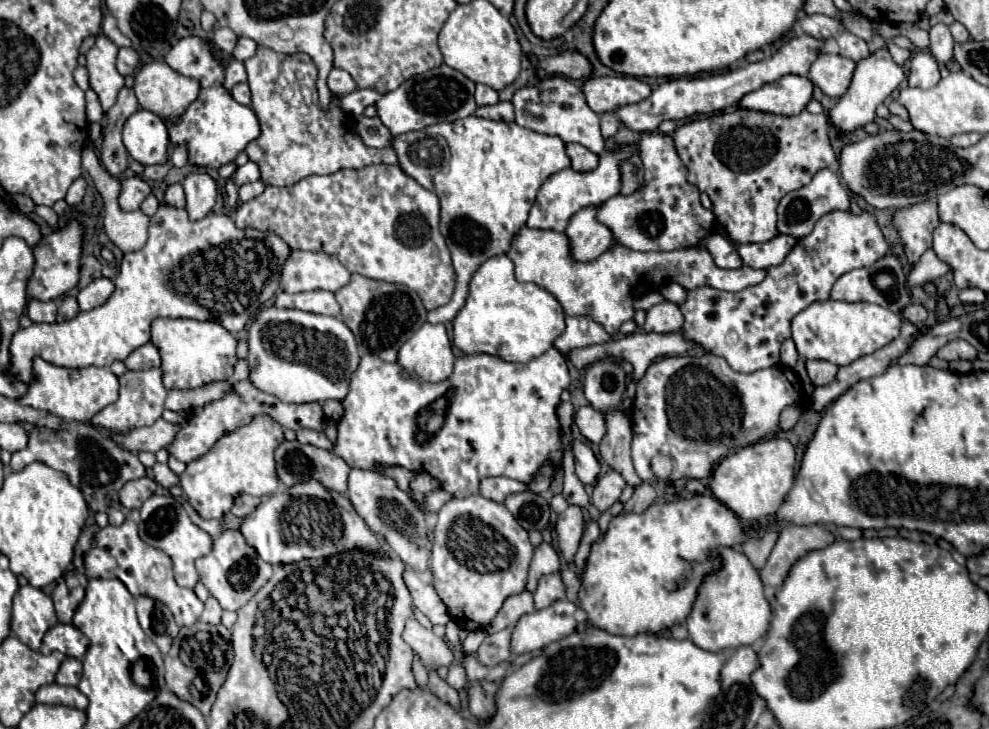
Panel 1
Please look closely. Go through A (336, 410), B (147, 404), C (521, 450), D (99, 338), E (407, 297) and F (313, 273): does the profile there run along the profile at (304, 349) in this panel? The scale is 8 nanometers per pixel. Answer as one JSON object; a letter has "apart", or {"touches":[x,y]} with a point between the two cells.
{"A":{"touches":[330,398]},"B":"apart","C":{"touches":[350,378]},"D":{"touches":[261,309]},"E":{"touches":[352,333]},"F":"apart"}

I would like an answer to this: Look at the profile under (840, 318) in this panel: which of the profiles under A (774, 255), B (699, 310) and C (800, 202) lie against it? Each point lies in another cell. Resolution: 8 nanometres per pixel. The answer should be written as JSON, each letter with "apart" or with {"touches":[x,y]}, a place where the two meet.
{"A":"apart","B":{"touches":[801,311]},"C":"apart"}

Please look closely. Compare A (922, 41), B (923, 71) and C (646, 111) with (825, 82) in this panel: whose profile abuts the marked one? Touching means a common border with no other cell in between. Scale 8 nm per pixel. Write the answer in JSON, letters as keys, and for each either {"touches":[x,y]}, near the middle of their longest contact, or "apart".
{"A":"apart","B":"apart","C":{"touches":[810,65]}}

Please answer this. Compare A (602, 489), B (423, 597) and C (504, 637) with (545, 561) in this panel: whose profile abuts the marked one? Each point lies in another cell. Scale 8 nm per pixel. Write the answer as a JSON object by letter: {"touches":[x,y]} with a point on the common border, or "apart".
{"A":"apart","B":"apart","C":"apart"}

